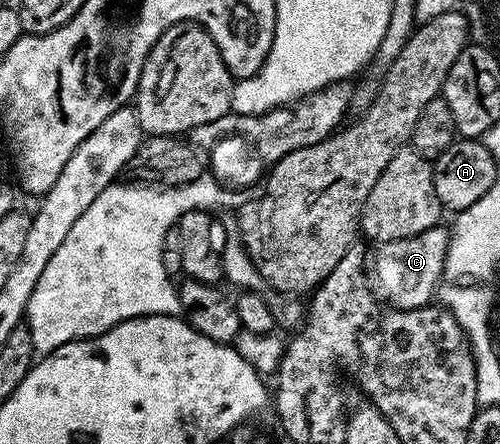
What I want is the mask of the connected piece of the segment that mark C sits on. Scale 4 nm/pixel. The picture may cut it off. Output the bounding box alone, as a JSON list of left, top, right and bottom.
[367,225,450,311]

